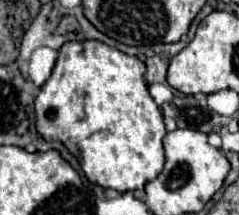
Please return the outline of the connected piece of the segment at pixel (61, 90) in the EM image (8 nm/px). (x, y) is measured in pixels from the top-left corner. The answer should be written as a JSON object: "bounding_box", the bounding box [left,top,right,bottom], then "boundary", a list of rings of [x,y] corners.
{"bounding_box":[36,41,166,193],"boundary":[[[68,41],[58,51],[52,77],[36,95],[36,131],[46,141],[60,141],[72,155],[78,157],[86,179],[104,189],[120,193],[142,191],[148,181],[158,177],[164,167],[162,139],[166,127],[160,107],[148,93],[144,81],[146,67],[140,59],[130,57],[100,41]]]}

